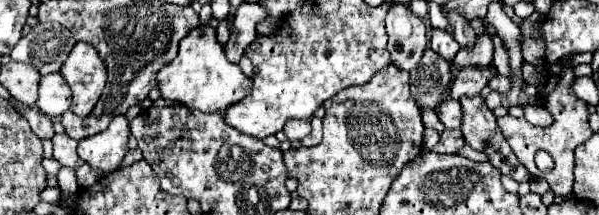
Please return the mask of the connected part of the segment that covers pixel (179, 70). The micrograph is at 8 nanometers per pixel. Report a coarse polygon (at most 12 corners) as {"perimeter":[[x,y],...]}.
{"perimeter":[[213,26],[193,28],[159,88],[201,112],[221,112],[251,80],[225,56]]}

